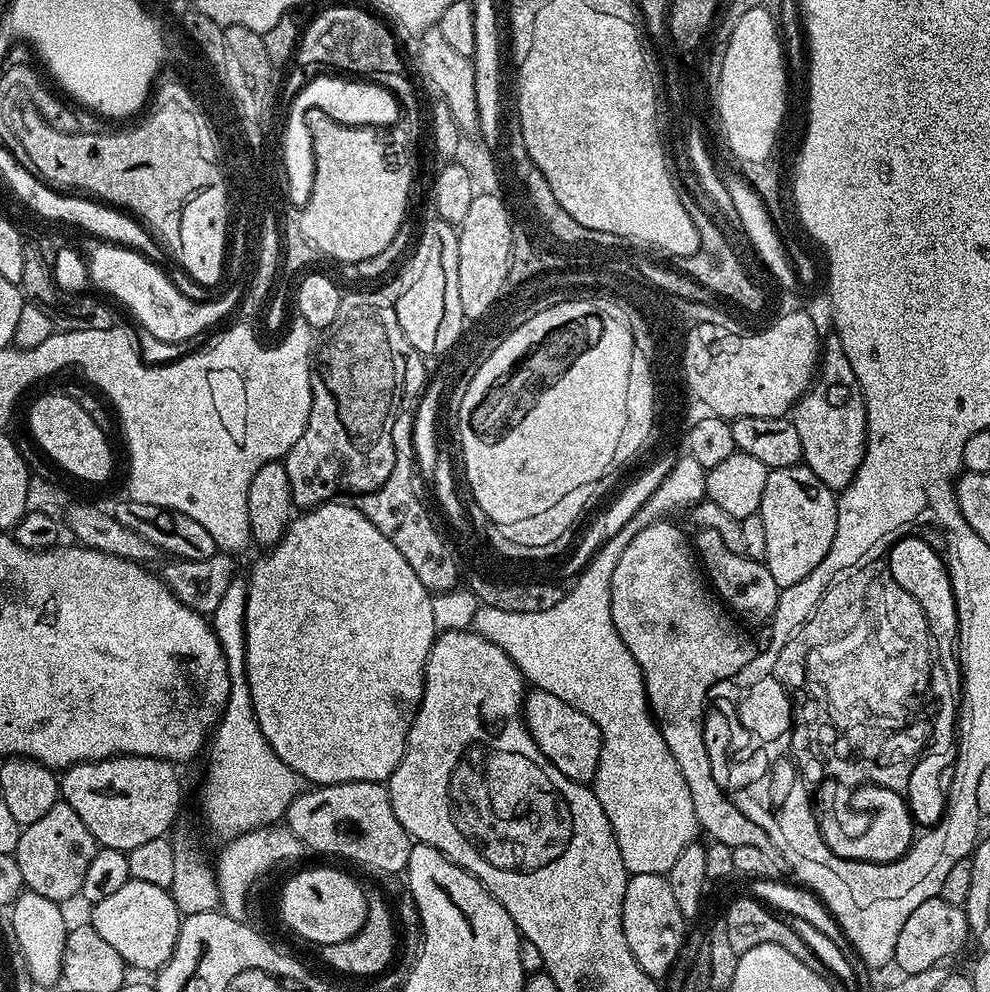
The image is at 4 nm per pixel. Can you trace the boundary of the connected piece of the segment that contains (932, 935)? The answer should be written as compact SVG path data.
M939 896L930 898L922 902L922 906L918 906L918 910L914 910L914 914L910 914L910 918L906 918L905 924L902 925L896 943L895 967L900 967L899 971L903 975L913 976L922 970L943 965L944 959L954 955L969 936L966 914L961 905L941 900Z

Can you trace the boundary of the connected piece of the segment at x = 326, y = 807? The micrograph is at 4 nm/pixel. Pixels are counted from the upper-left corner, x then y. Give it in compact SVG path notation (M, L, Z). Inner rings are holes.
M342 782L309 789L309 792L308 789L301 791L294 802L290 802L286 817L286 827L304 843L305 849L341 856L376 872L403 873L407 869L414 841L402 822L398 822L383 783Z

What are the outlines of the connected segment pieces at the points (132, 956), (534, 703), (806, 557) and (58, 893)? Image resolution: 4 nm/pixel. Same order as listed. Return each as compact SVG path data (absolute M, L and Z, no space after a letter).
M130 878L115 894L95 901L91 908L90 922L94 930L98 930L103 940L122 954L129 969L141 968L152 974L167 962L170 954L174 954L182 914L169 889Z
M533 687L522 701L522 715L538 750L542 750L544 757L558 766L566 778L579 784L595 781L600 757L600 731L594 722L590 722L590 718L586 718L586 714L582 714L582 710L574 710L570 702L562 702L562 698Z
M803 463L773 468L764 482L758 515L766 530L763 563L779 586L804 580L827 554L836 530L837 497Z
M58 802L50 806L50 810L46 810L46 814L38 818L38 822L23 825L14 855L18 870L22 870L25 889L42 894L42 898L50 898L55 904L63 905L64 900L77 899L80 896L86 870L90 867L90 862L94 862L97 850L94 834L86 830L82 818L74 814L69 804Z

